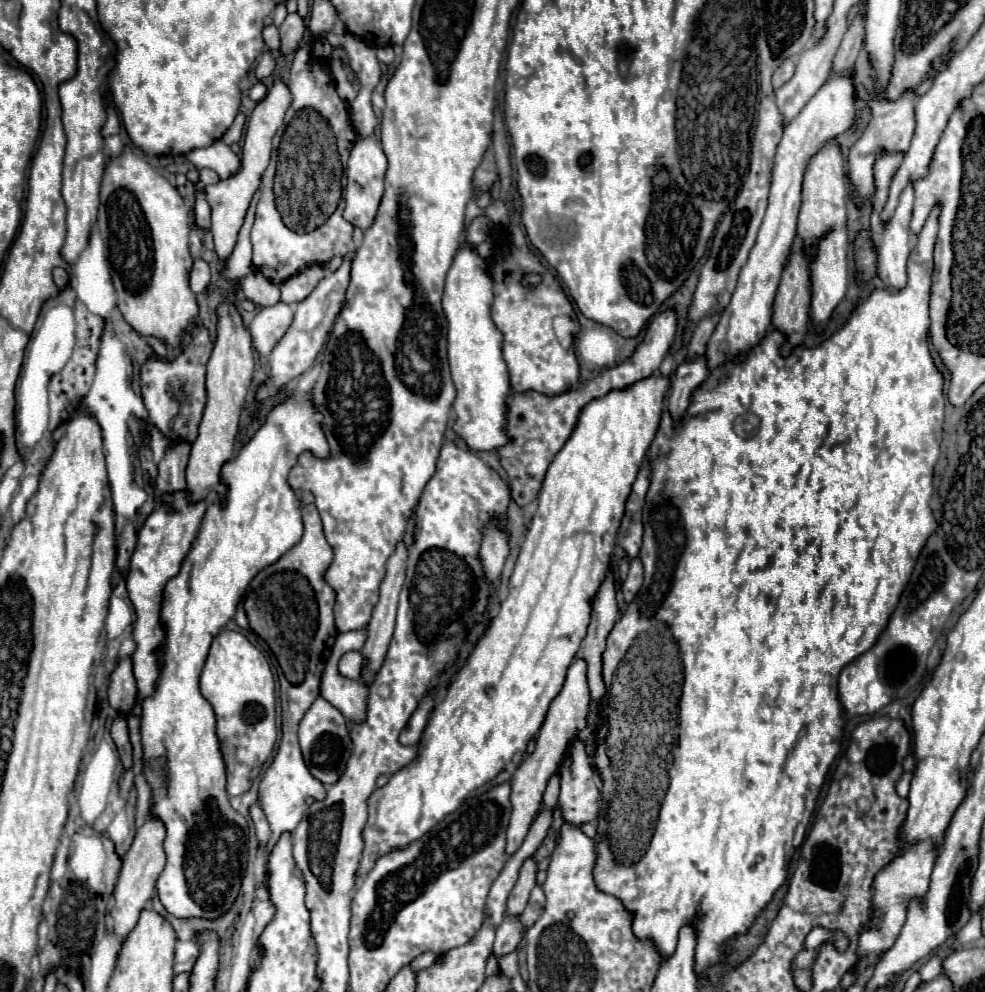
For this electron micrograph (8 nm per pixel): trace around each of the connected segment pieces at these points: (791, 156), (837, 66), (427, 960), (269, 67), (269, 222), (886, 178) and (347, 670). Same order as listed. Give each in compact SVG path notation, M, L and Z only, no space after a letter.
M854 73L830 75L828 81L822 85L822 89L800 111L800 115L794 117L784 127L784 135L778 145L774 169L772 169L770 201L764 223L758 233L758 241L752 247L750 257L740 271L738 287L732 295L732 301L724 309L718 327L714 329L706 347L706 359L710 359L710 369L730 359L738 363L738 359L742 359L742 355L746 355L746 351L750 351L750 347L754 347L754 343L758 343L758 339L766 335L770 327L772 301L780 283L784 263L788 259L788 253L796 237L796 221L802 203L802 171L806 171L806 159L810 159L810 155L814 155L814 151L818 151L818 147L822 147L826 139L836 139L838 135L850 129L856 115L854 103L856 103Z
M858 13L858 17L854 19L854 23L850 25L850 29L846 31L846 35L840 43L838 55L834 55L834 63L832 63L830 71L850 71L850 67L854 67L854 63L856 63L862 41L864 41L864 19Z
M422 953L418 959L414 959L414 961L410 963L410 967L414 967L414 973L418 973L418 971L430 967L434 961L436 961L436 955L432 955L432 953Z
M266 49L266 51L262 53L262 57L260 57L260 61L258 61L256 77L258 77L258 79L266 79L268 75L272 75L274 67L276 67L276 59L274 59L274 57L272 57L272 53Z
M280 127L278 133L274 135L272 159L270 159L270 165L266 167L266 171L262 175L262 195L260 195L260 201L258 201L258 207L256 207L256 219L254 219L252 237L250 237L252 239L252 247L254 247L252 265L268 281L272 281L276 285L284 283L286 279L290 279L292 275L296 275L298 271L302 271L302 269L306 269L310 265L326 265L332 257L336 257L336 255L348 255L354 249L354 243L352 243L352 225L348 221L344 221L343 217L345 207L344 198L341 198L338 209L328 217L328 221L322 227L318 227L312 233L308 233L308 235L298 235L298 233L290 231L282 223L280 213L276 211L274 193L272 193L272 183L274 183L274 173L276 173L276 149L280 145L282 133L284 133L284 127Z
M880 153L876 165L874 165L874 177L876 177L876 197L874 197L874 207L872 207L872 223L880 223L880 211L886 203L888 197L888 185L892 175L896 173L896 169L900 167L904 155L896 153L896 155L886 155Z
M348 651L348 653L342 655L342 659L338 663L340 675L344 675L348 679L360 679L360 669L362 669L362 655L360 655L360 651Z

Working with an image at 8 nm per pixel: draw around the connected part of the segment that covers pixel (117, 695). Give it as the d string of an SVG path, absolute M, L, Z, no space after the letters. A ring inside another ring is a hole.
M126 659L126 663L116 663L110 675L108 699L116 711L128 713L132 709L136 701L136 683L134 683L134 671L130 659Z

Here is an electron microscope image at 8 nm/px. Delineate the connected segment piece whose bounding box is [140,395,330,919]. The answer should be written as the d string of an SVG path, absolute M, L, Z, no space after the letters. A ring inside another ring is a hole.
M296 395L288 397L282 405L274 407L270 411L270 415L266 417L264 425L256 431L256 435L250 439L248 445L242 447L240 455L226 463L222 467L222 477L224 477L224 483L228 485L228 503L222 507L218 503L212 503L202 519L202 527L200 527L200 533L198 533L198 539L196 543L192 545L190 553L186 555L184 559L184 565L180 569L180 573L168 581L166 589L164 589L164 605L162 605L162 623L166 627L166 649L162 653L164 657L164 665L160 669L160 681L156 685L156 691L152 697L144 699L142 703L142 743L144 743L144 761L146 761L146 769L144 769L144 777L148 781L148 785L152 787L152 795L150 795L150 811L164 821L166 825L166 839L164 839L164 851L166 851L166 867L162 871L162 875L158 877L156 881L156 889L158 889L158 897L160 901L164 903L164 907L168 909L168 913L176 915L176 917L206 917L206 919L214 919L214 917L220 917L224 911L230 909L234 897L238 895L240 891L240 881L242 881L242 875L246 871L246 855L248 855L248 823L246 819L232 809L230 805L230 799L228 799L228 793L226 793L226 765L224 765L224 759L222 759L222 751L220 751L220 743L218 743L218 735L216 735L216 715L214 715L214 709L210 707L210 703L200 695L200 689L198 689L198 681L200 681L200 673L202 673L202 667L204 667L204 661L206 661L206 655L208 655L208 649L210 649L210 643L214 639L214 635L218 635L218 631L224 629L224 625L228 623L230 617L234 617L234 611L236 611L236 605L238 601L242 599L248 583L254 579L254 575L258 575L258 571L262 571L262 567L268 567L270 563L276 563L286 551L290 551L290 547L294 547L294 543L298 543L298 539L302 537L302 511L300 511L300 501L296 497L296 493L290 489L288 485L288 473L290 469L294 467L294 463L298 461L298 457L304 453L304 451L312 451L316 453L318 457L328 457L328 443L326 443L326 437L324 433L320 431L320 413L316 413L316 409L312 407L310 399L306 397L304 403L298 401Z

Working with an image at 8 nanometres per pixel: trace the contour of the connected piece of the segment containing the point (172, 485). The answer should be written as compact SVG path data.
M176 443L174 447L166 449L164 459L158 465L158 479L154 485L154 501L162 503L162 495L166 491L182 491L186 487L186 465L188 465L190 445L188 443Z

